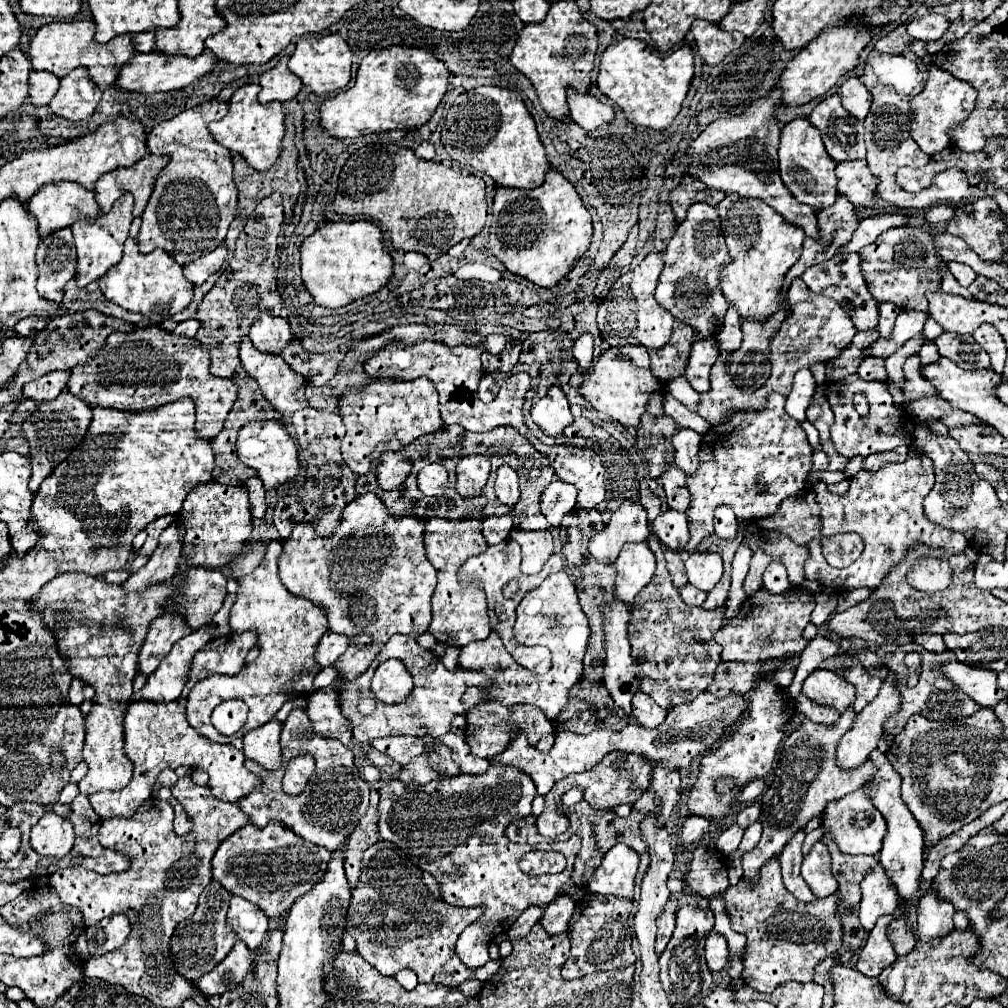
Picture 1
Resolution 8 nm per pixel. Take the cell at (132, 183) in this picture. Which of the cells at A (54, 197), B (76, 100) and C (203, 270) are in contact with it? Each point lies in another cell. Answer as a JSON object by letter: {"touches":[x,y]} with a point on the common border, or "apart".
{"A":{"touches":[97,202]},"B":"apart","C":"apart"}

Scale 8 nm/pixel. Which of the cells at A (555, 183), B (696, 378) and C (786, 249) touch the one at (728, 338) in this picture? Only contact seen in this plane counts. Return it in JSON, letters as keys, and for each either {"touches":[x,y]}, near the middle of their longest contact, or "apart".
{"A":"apart","B":{"touches":[717,345]},"C":{"touches":[736,311]}}

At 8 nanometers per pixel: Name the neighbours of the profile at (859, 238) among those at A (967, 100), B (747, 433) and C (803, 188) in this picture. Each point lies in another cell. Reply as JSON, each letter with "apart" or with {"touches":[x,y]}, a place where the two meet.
{"A":"apart","B":"apart","C":"apart"}

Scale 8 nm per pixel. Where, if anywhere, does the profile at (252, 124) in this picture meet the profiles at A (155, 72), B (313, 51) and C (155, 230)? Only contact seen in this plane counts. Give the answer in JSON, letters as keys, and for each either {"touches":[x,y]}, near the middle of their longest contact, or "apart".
{"A":"apart","B":"apart","C":{"touches":[213,137]}}

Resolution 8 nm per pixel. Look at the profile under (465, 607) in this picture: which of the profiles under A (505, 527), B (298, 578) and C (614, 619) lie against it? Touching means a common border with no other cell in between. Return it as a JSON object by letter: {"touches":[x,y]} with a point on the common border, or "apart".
{"A":{"touches":[483,535]},"B":{"touches":[436,574]},"C":"apart"}

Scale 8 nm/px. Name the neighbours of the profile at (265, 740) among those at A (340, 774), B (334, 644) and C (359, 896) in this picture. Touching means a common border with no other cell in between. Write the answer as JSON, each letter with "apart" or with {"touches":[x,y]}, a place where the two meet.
{"A":{"touches":[282,755]},"B":"apart","C":"apart"}

